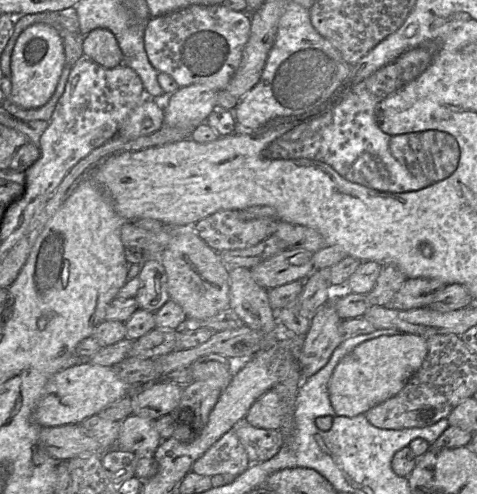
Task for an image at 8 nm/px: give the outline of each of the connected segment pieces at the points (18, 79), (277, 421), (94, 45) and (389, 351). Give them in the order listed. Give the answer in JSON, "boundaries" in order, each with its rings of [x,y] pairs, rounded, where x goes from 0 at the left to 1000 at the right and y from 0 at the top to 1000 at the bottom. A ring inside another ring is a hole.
{"boundaries":[[[[69,49],[38,75],[23,113],[25,186],[21,204],[50,221],[80,221],[111,194],[136,130],[132,81],[99,49]]],[[[564,789],[524,824],[516,852],[537,866],[587,870],[595,856],[595,816],[583,789]]],[[[203,57],[178,73],[174,105],[208,132],[235,140],[258,130],[258,109],[239,69],[226,59]]],[[[870,676],[803,678],[753,696],[713,729],[690,769],[702,836],[742,844],[828,802],[881,745],[895,713],[893,684]]]]}

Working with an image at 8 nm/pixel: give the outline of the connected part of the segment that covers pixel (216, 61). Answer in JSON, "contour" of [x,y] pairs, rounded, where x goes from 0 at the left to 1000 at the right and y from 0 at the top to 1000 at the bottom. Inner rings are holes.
{"contour":[[[400,10],[333,34],[314,36],[302,91],[317,132],[356,152],[377,176],[405,170],[449,182],[472,180],[499,140],[522,79],[526,32],[459,10]]]}

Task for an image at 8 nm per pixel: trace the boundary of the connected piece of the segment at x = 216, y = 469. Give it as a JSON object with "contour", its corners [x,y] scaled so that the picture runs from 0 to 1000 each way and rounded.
{"contour":[[[482,870],[400,943],[400,955],[428,964],[512,957],[526,937],[495,879]]]}

